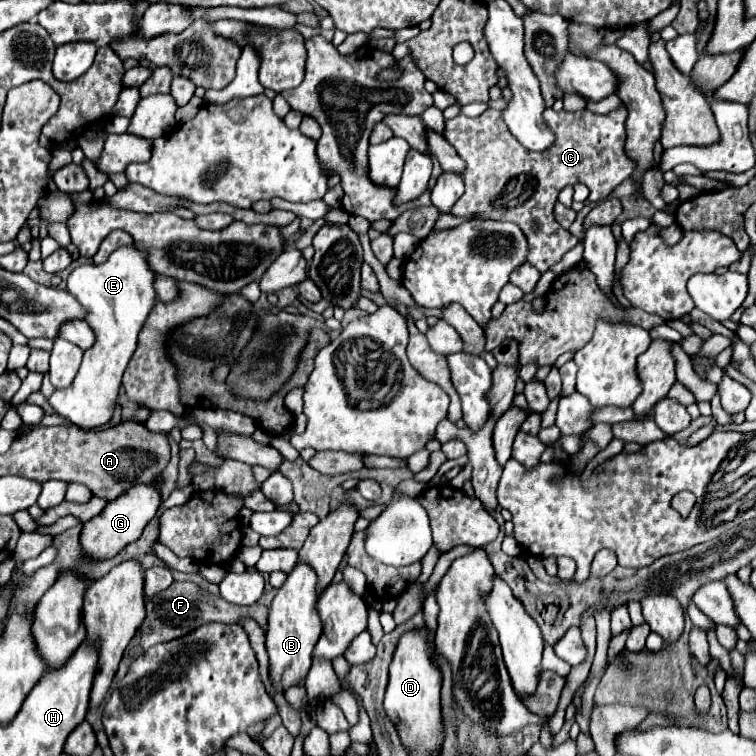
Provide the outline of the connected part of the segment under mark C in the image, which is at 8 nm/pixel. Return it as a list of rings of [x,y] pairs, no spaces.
[[[618,108],[610,114],[594,114],[590,110],[578,110],[578,112],[568,112],[568,110],[544,110],[544,120],[550,126],[550,130],[556,136],[556,142],[546,148],[544,152],[530,152],[526,150],[512,132],[508,132],[508,126],[500,120],[498,110],[486,110],[484,114],[476,118],[468,116],[456,116],[452,120],[446,120],[444,124],[444,138],[456,148],[458,156],[466,162],[466,168],[462,172],[462,178],[466,182],[466,192],[458,198],[458,202],[452,206],[454,216],[470,216],[478,214],[482,218],[492,218],[492,220],[510,220],[516,222],[522,232],[528,236],[528,244],[532,244],[532,252],[528,254],[528,262],[536,266],[542,274],[550,270],[560,258],[572,250],[578,244],[578,238],[569,231],[563,229],[552,214],[554,202],[560,194],[560,190],[568,184],[586,184],[590,188],[590,200],[604,200],[610,196],[610,192],[626,180],[636,164],[632,158],[626,154],[626,118],[628,112],[624,108]]]

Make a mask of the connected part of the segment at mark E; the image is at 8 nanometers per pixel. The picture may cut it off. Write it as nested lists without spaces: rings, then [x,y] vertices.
[[[134,244],[122,246],[110,254],[104,264],[82,264],[68,276],[68,292],[82,304],[84,320],[92,328],[96,342],[84,350],[82,366],[68,390],[54,390],[48,404],[74,424],[82,428],[104,426],[112,416],[112,406],[118,398],[122,374],[136,350],[138,334],[158,302],[154,288],[156,272],[148,264],[148,254],[138,250]]]

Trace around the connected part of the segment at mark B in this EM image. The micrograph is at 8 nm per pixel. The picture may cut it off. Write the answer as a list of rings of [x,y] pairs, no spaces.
[[[296,564],[288,574],[288,580],[272,600],[268,614],[266,630],[266,650],[270,658],[268,676],[276,692],[284,694],[284,690],[300,684],[306,678],[312,666],[312,650],[318,638],[320,638],[320,618],[316,612],[316,574],[308,566]]]

